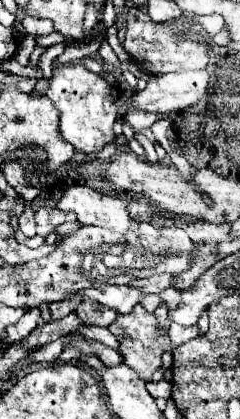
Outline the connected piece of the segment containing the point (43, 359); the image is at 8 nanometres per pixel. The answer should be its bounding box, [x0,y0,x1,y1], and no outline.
[33,335,71,363]

